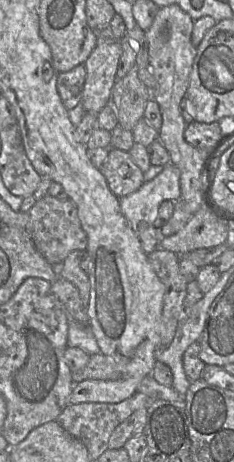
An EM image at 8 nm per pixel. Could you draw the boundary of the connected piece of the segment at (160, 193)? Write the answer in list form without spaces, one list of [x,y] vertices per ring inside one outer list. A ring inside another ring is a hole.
[[[171,163],[164,166],[163,171],[155,178],[144,182],[137,191],[120,198],[121,212],[137,234],[142,249],[146,254],[150,254],[160,247],[162,238],[161,230],[154,225],[154,220],[160,204],[166,200],[178,201],[180,199],[180,170]]]

